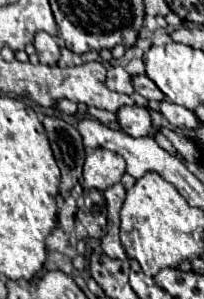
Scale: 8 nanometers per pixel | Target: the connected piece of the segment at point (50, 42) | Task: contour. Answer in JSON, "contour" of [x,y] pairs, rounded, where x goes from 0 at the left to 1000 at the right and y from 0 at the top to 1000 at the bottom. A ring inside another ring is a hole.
{"contour":[[[191,107],[172,120],[172,161],[181,161],[181,187],[191,187],[191,207],[201,214],[230,214],[230,221],[270,221],[289,207],[289,147],[260,120],[221,114],[221,107]]]}

